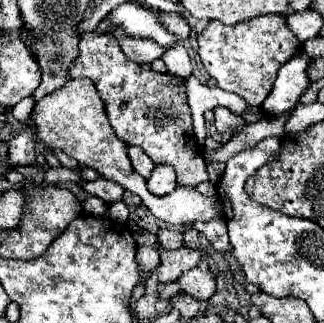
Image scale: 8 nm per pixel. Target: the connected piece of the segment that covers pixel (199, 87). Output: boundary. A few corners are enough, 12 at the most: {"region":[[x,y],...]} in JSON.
{"region":[[186,78],[188,104],[192,110],[194,136],[204,148],[204,112],[226,106],[236,116],[246,110],[246,102],[220,88],[208,88]]}

